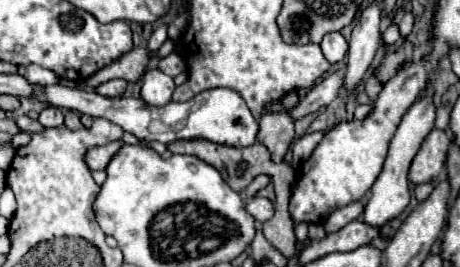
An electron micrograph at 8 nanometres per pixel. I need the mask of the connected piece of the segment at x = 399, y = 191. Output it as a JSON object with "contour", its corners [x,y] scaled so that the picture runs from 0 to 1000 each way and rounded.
{"contour":[[[922,352],[913,360],[878,427],[852,532],[848,532],[848,562],[843,562],[843,592],[839,614],[822,659],[822,674],[809,697],[809,749],[800,749],[796,779],[791,779],[791,831],[800,831],[813,854],[826,854],[835,839],[843,839],[848,824],[857,824],[861,809],[874,801],[874,787],[887,772],[891,757],[891,712],[887,712],[887,637],[896,614],[896,592],[904,584],[904,569],[913,562],[922,517],[935,502],[935,487],[943,479],[943,449],[948,449],[948,397],[939,375],[939,352]]]}

